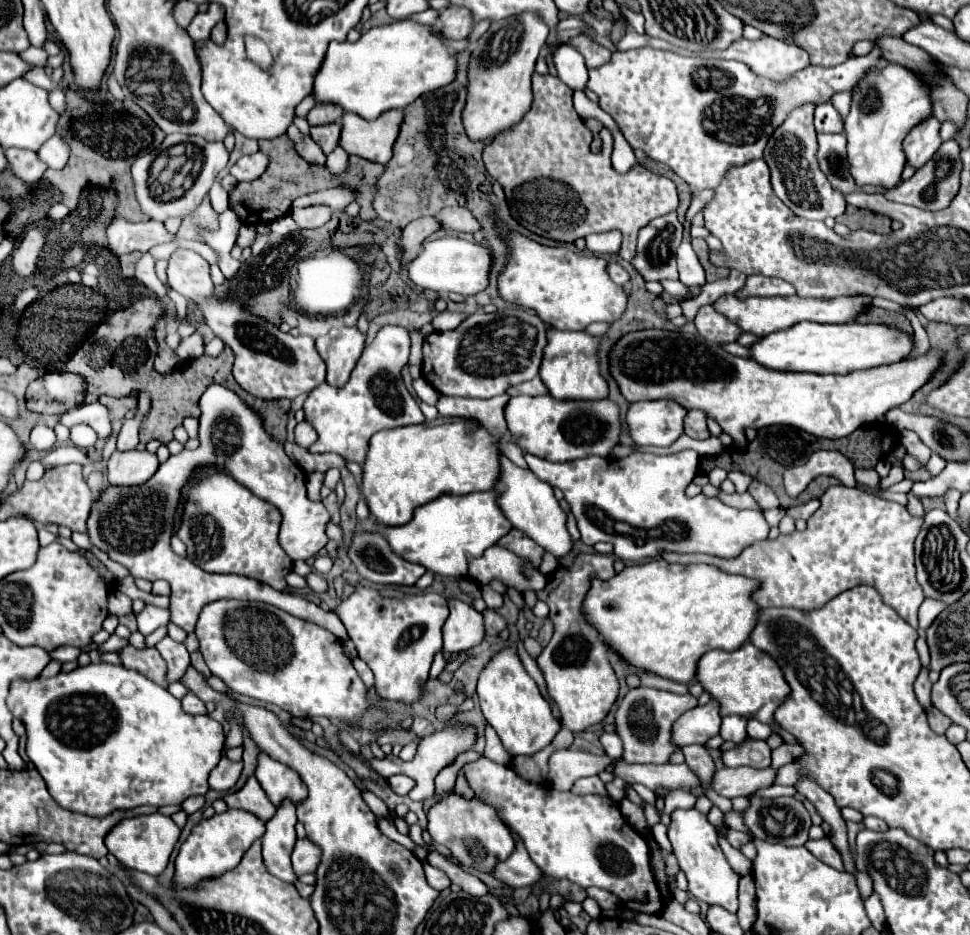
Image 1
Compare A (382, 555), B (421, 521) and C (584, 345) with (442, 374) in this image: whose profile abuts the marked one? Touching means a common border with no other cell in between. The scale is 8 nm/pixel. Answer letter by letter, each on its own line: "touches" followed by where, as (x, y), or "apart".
A: apart
B: apart
C: touches (542, 351)

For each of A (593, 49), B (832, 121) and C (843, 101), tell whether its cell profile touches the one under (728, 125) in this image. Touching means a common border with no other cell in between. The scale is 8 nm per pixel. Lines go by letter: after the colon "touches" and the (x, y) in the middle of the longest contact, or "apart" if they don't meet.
A: touches (602, 64)
B: touches (823, 103)
C: touches (839, 92)

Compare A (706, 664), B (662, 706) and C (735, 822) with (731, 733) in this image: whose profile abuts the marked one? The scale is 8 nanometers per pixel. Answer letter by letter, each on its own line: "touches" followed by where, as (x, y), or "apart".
A: touches (735, 714)
B: apart
C: apart

